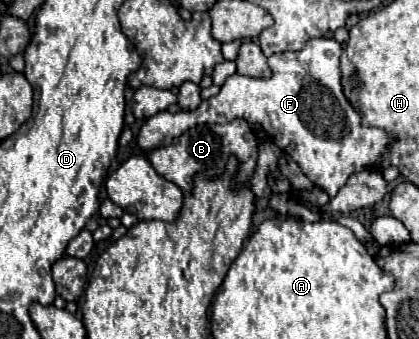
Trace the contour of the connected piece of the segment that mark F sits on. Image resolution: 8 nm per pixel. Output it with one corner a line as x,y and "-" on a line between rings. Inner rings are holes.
323,37
309,39
301,51
275,53
269,57
269,67
273,71
271,79
253,79
235,73
227,77
215,97
205,99
195,111
161,111
147,119
139,129
135,147
139,151
167,147
193,125
229,123
235,117
243,117
249,123
259,121
275,145
283,147
299,163
311,183
323,187
333,197
351,173
373,169
391,141
381,129
363,129
359,113
345,99
339,71
341,51
335,39

